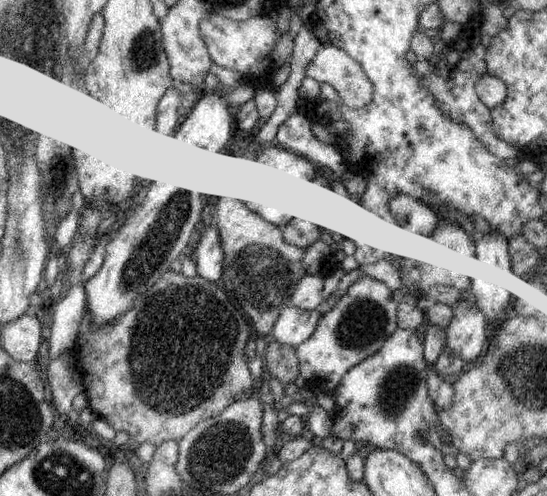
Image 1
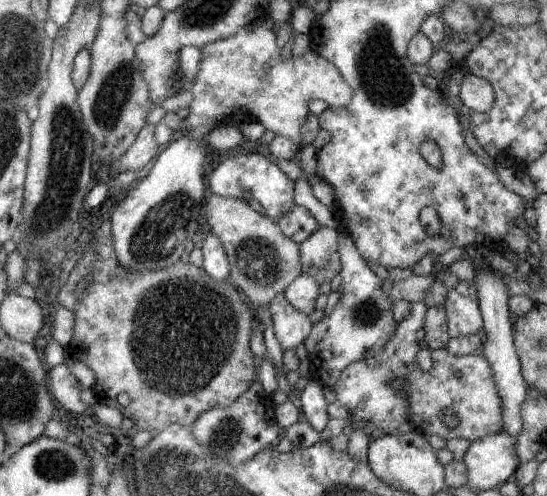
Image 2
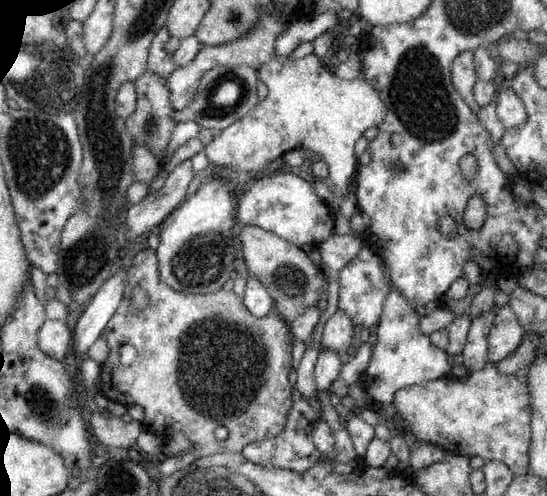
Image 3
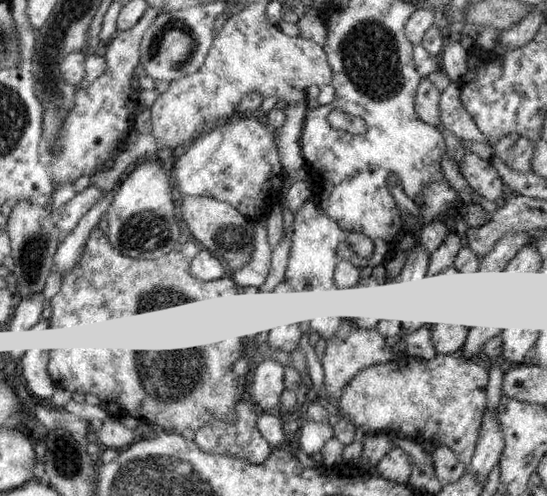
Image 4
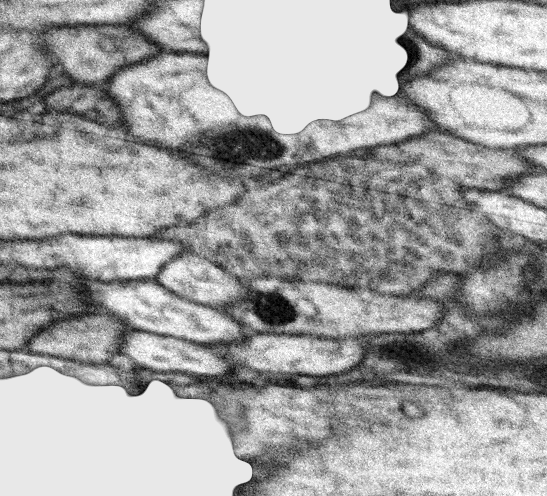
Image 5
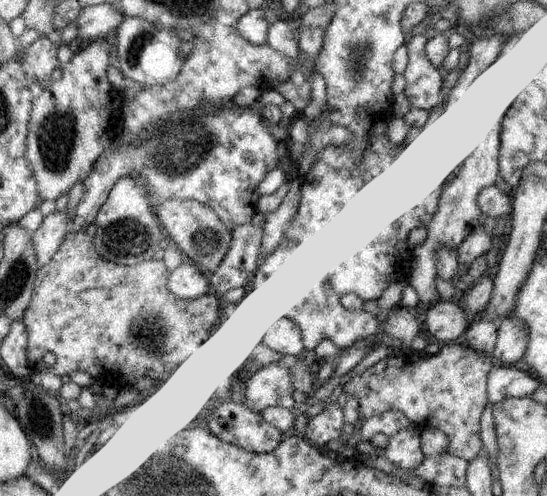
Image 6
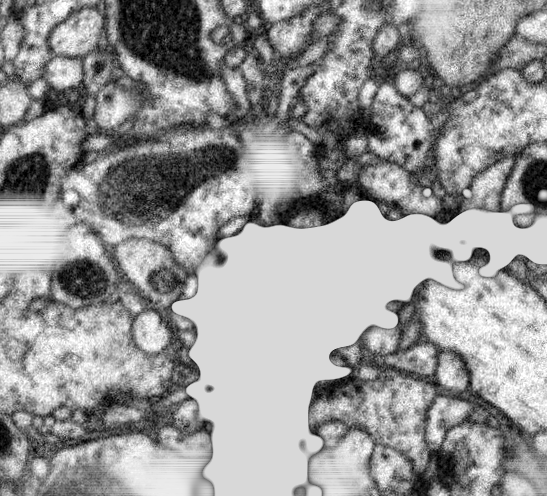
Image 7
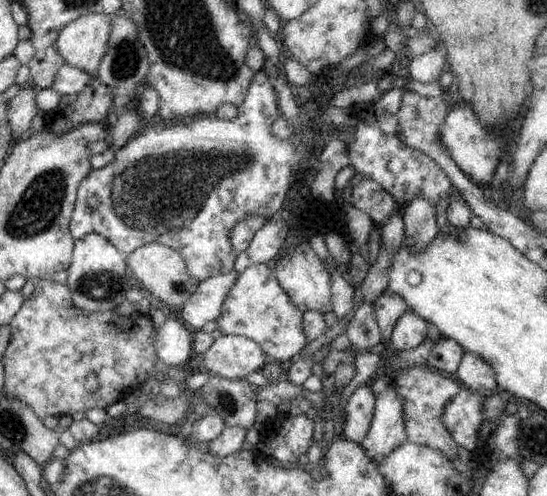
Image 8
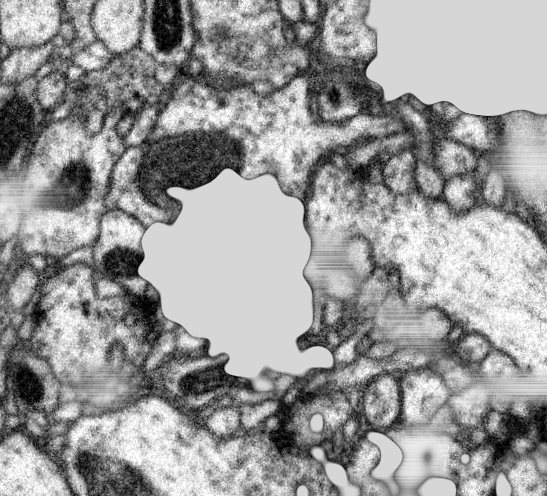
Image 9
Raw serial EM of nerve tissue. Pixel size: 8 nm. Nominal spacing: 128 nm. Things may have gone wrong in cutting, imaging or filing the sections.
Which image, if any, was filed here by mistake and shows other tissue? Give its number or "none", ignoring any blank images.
5

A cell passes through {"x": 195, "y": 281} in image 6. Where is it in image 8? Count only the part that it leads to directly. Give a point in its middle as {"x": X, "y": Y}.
{"x": 174, "y": 341}

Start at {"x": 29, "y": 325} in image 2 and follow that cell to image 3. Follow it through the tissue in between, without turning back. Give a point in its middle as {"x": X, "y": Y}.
{"x": 55, "y": 339}

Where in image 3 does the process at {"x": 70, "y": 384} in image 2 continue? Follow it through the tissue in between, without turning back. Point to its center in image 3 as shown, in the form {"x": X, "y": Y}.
{"x": 110, "y": 430}

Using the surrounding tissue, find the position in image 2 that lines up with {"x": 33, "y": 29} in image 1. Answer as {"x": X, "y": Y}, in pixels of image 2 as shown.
{"x": 22, "y": 55}

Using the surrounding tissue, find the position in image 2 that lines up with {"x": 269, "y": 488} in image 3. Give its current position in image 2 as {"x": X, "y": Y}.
{"x": 224, "y": 462}

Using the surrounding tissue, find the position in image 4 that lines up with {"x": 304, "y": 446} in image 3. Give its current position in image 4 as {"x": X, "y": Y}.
{"x": 260, "y": 442}

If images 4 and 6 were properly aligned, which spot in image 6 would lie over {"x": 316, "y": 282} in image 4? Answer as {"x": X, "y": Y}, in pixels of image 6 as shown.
{"x": 330, "y": 309}

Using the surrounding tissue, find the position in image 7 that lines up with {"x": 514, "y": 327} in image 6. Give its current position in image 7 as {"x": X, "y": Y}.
{"x": 464, "y": 345}

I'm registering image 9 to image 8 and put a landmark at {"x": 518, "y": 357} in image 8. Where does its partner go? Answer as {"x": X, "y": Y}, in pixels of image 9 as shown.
{"x": 546, "y": 349}

